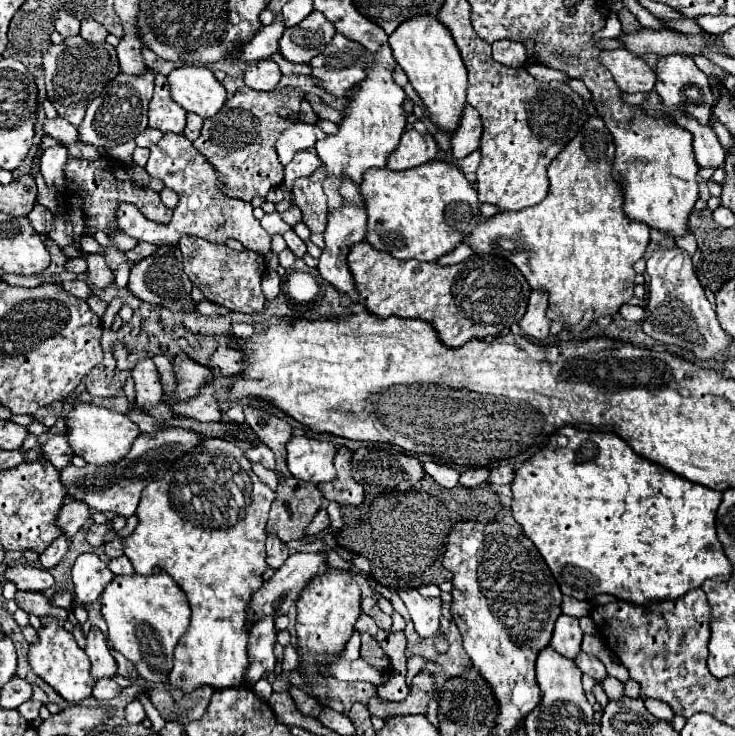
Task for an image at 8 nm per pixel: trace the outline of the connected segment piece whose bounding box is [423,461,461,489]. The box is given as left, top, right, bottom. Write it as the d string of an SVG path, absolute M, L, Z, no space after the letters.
M427 461L427 463L423 463L423 467L425 467L425 473L431 475L445 489L453 489L455 485L459 485L459 477L461 477L459 471L447 467L447 465L439 465L435 461Z

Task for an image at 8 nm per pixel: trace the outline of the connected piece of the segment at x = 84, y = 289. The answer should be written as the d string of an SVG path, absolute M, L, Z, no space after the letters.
M75 279L75 281L65 281L65 283L61 283L71 295L75 295L75 297L79 297L79 299L89 299L91 295L93 295L93 291L87 287L87 283L85 281L79 281L79 279Z

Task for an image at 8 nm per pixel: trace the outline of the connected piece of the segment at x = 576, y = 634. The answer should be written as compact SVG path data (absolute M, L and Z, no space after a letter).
M561 615L555 623L551 647L563 657L575 659L581 653L581 637L583 637L583 631L579 627L579 619Z

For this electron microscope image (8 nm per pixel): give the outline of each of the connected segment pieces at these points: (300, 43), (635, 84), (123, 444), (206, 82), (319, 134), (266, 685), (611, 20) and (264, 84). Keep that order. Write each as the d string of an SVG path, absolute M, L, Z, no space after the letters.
M313 11L299 25L285 29L279 41L279 51L291 63L309 63L315 55L325 51L335 33L335 25L331 27L323 13Z
M613 49L603 51L601 57L603 65L611 71L615 83L625 93L637 93L637 91L651 91L655 87L655 71L647 65L645 59L635 57L627 49Z
M77 405L67 415L67 437L71 441L71 447L75 449L75 455L81 455L91 465L115 465L119 463L129 451L133 441L139 435L139 427L121 413L115 413L105 407L95 405Z
M179 67L169 75L171 95L173 99L191 113L207 119L213 117L227 101L227 91L223 83L215 79L215 75L207 67Z
M307 123L293 125L291 129L283 131L275 143L277 153L279 153L279 161L283 165L291 163L295 153L299 153L303 149L313 149L315 141L319 141L323 137L327 137L327 135L323 133L323 129L319 129L319 125L307 125Z
M261 677L261 679L255 683L253 691L255 691L255 695L257 695L257 697L263 697L265 701L267 701L267 699L271 697L271 693L273 693L273 689L271 689L271 683L267 681L267 677Z
M611 11L606 19L605 27L601 31L595 33L595 39L598 41L599 39L616 38L621 31L622 26L617 17L617 13Z
M273 59L255 61L255 63L247 65L243 81L247 87L257 89L257 91L273 91L281 81L279 65Z

